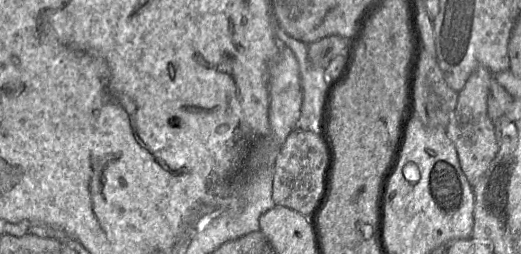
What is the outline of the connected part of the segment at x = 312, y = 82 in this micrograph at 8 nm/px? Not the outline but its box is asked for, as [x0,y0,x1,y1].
[277,29,330,138]

